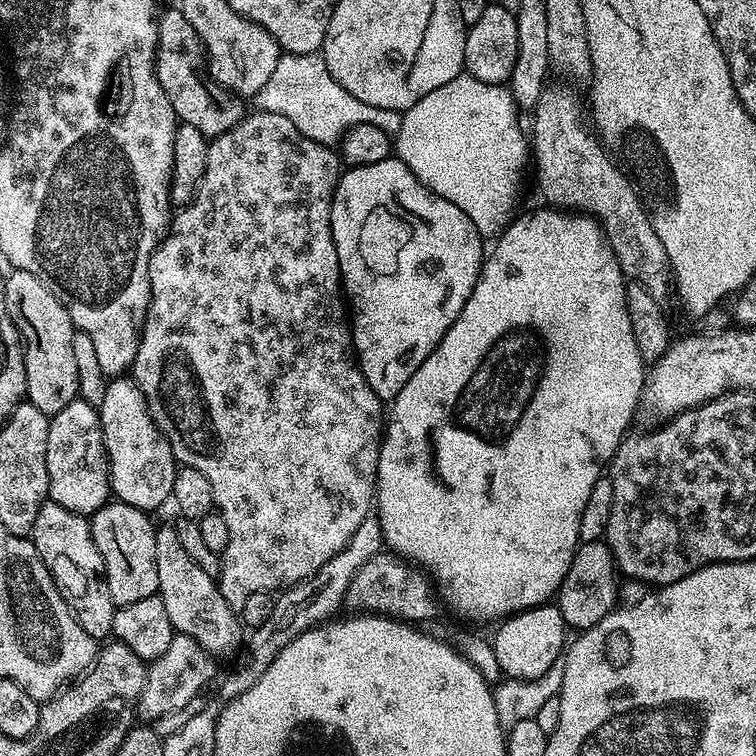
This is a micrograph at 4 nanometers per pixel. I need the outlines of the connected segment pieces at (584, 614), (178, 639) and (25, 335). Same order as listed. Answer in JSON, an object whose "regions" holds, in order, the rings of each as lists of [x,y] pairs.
{"regions":[[[[597,542],[595,544],[580,544],[577,547],[574,558],[570,562],[570,570],[566,570],[566,578],[562,582],[558,593],[558,607],[565,625],[569,629],[583,630],[592,628],[602,618],[606,618],[609,612],[617,607],[618,569],[615,560],[612,559],[612,552],[608,549],[607,543]]],[[[173,635],[166,654],[147,665],[148,677],[142,686],[139,715],[148,719],[145,721],[156,722],[152,720],[160,720],[163,716],[172,716],[182,711],[199,694],[200,688],[206,687],[212,679],[217,679],[216,664],[212,660],[215,660],[213,653],[204,649],[194,638]]],[[[9,271],[8,281],[2,284],[6,294],[6,310],[20,332],[24,345],[27,403],[38,406],[49,418],[58,414],[70,402],[78,399],[78,365],[74,358],[74,327],[70,314],[62,302],[38,277],[29,272]]]]}

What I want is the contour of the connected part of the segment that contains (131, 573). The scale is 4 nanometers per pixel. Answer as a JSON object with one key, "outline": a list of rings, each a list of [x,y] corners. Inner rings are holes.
{"outline":[[[109,502],[92,517],[92,537],[102,554],[104,573],[108,576],[110,598],[117,606],[155,596],[159,590],[157,563],[154,560],[155,532],[153,517],[129,504]]]}

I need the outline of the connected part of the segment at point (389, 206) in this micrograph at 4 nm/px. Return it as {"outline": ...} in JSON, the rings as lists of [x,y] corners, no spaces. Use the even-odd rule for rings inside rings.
{"outline":[[[398,158],[349,167],[332,193],[330,226],[338,250],[342,292],[350,305],[352,347],[360,373],[381,402],[391,402],[462,314],[462,306],[480,279],[485,241],[454,202],[434,194]]]}

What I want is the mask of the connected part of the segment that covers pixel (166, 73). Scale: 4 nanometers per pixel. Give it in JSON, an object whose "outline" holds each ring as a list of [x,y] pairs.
{"outline":[[[179,7],[168,8],[165,12],[163,9],[156,22],[156,77],[166,98],[170,98],[170,106],[177,121],[195,126],[198,130],[202,130],[204,136],[215,138],[226,134],[226,130],[238,126],[238,122],[246,115],[246,109],[240,105],[243,104],[241,97],[229,92],[227,88],[223,88],[213,80],[212,73],[206,67],[204,46],[197,38],[194,26],[190,26],[186,14]]]}

